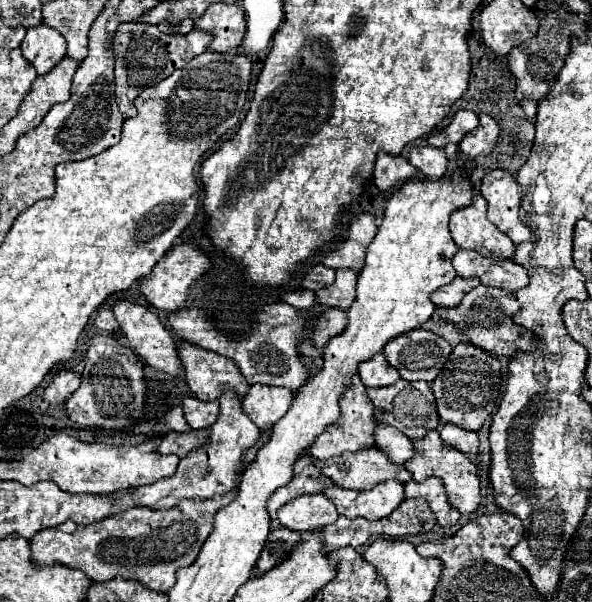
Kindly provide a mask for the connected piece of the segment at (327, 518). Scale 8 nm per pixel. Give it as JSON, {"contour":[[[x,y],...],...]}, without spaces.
{"contour":[[[323,493],[295,497],[285,503],[277,515],[281,527],[291,531],[319,531],[325,525],[335,523],[339,517],[337,509]]]}

